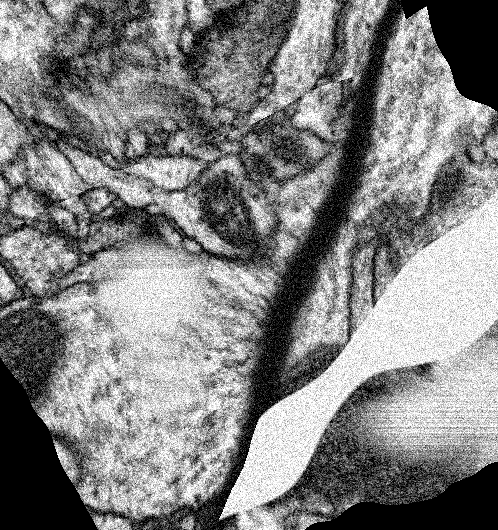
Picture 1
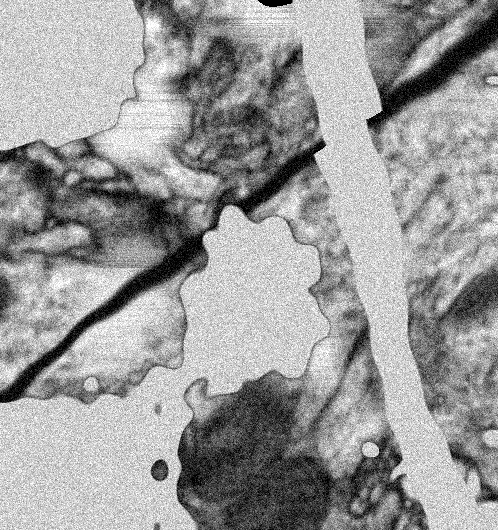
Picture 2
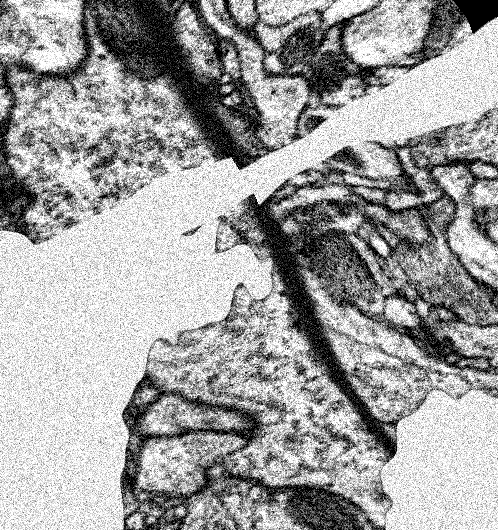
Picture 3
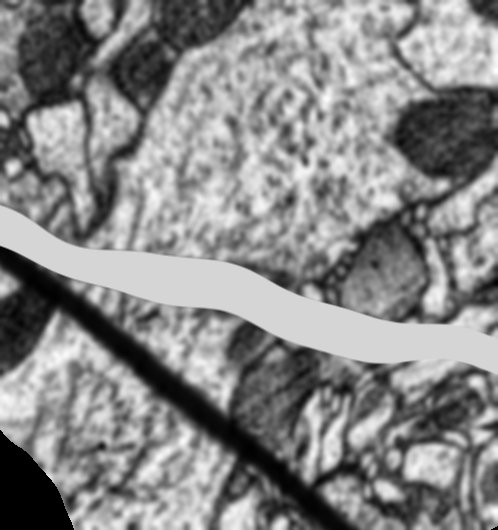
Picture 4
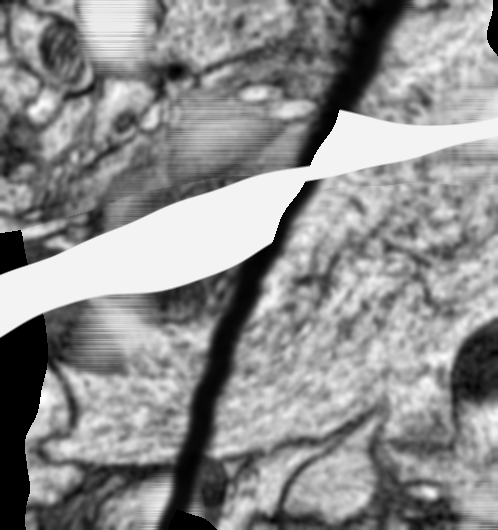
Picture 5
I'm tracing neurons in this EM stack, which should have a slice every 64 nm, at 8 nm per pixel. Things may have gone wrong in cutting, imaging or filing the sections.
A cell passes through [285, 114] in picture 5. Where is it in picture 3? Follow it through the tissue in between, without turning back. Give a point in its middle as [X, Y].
[404, 314]

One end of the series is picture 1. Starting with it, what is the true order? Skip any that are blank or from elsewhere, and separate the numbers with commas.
1, 2, 3, 4, 5

